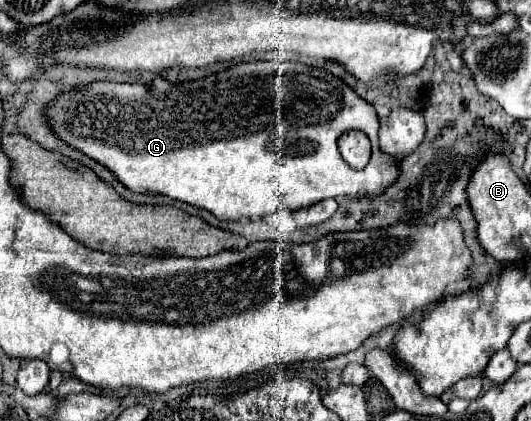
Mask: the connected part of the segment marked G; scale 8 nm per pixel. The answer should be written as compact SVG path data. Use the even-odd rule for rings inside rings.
M248 62L248 64L236 64L232 68L220 70L216 74L204 76L200 80L188 80L188 82L178 82L172 84L168 82L164 76L156 76L150 84L144 82L106 82L106 80L96 80L88 86L82 88L70 88L64 90L60 96L56 96L56 100L46 102L44 106L44 114L46 114L46 122L50 126L50 130L64 140L70 148L76 148L78 152L84 152L88 158L96 160L98 164L102 164L104 168L112 170L114 176L118 178L118 182L122 182L128 190L132 192L154 192L154 194L162 194L162 196L170 196L174 200L182 200L186 204L204 208L208 212L212 212L218 220L238 220L242 216L246 218L264 218L280 208L286 210L300 210L300 208L308 208L324 198L338 198L338 196L358 196L358 194L368 194L368 196L378 196L384 192L386 186L394 184L396 176L398 176L398 166L392 160L392 156L384 154L378 146L378 116L374 112L374 108L362 100L348 84L344 84L340 78L332 76L330 72L322 70L322 68L314 68L308 64L300 64L300 62ZM346 130L360 130L364 132L370 142L372 142L372 156L366 168L362 170L354 170L350 168L336 146L336 140L342 132Z

